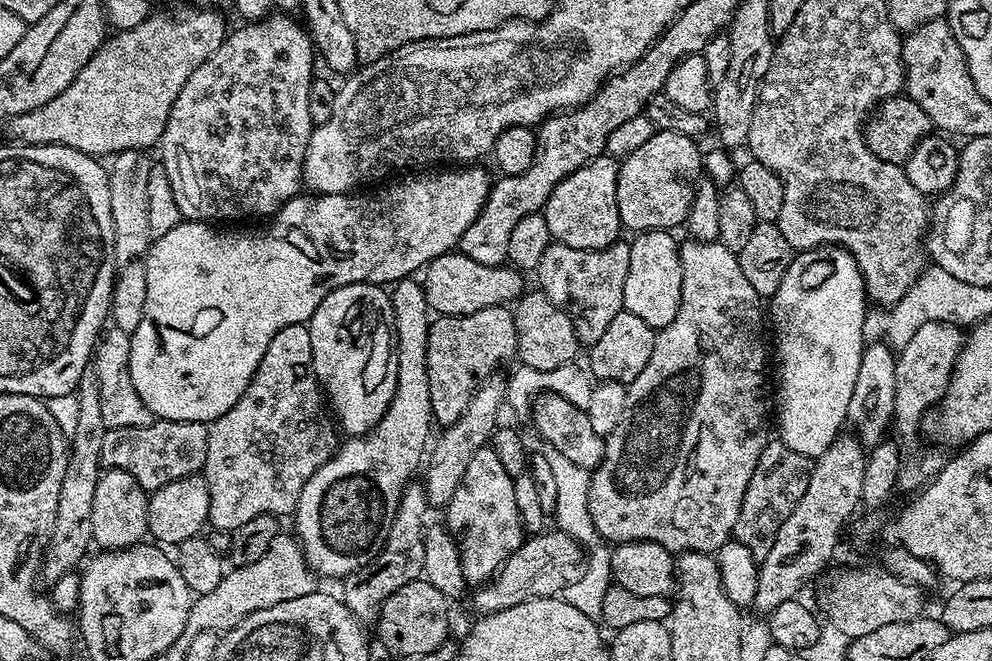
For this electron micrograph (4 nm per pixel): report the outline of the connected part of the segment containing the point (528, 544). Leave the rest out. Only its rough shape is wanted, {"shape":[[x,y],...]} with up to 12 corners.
{"shape":[[559,530],[532,534],[486,584],[477,613],[563,593],[586,567]]}

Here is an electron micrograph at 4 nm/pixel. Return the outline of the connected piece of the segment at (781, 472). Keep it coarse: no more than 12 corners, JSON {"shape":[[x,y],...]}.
{"shape":[[762,450],[732,531],[757,562],[810,486],[813,457]]}

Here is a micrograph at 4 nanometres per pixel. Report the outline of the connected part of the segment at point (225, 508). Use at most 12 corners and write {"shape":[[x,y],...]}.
{"shape":[[307,324],[208,429],[208,524],[295,513],[338,447]]}

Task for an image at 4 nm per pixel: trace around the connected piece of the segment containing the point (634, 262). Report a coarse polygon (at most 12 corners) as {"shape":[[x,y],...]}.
{"shape":[[659,228],[633,235],[623,311],[674,322],[680,244]]}

